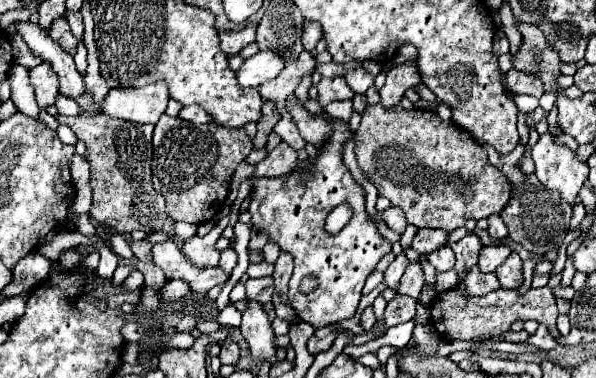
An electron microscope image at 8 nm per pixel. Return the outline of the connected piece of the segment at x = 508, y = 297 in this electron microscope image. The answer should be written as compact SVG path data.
M549 286L543 288L529 288L525 294L519 294L517 290L497 290L489 292L489 296L479 298L465 298L457 290L447 290L443 294L437 294L431 304L431 320L441 338L445 340L477 340L477 338L493 338L501 336L505 332L511 332L511 324L521 320L535 320L551 332L551 336L557 336L557 306L555 296Z

